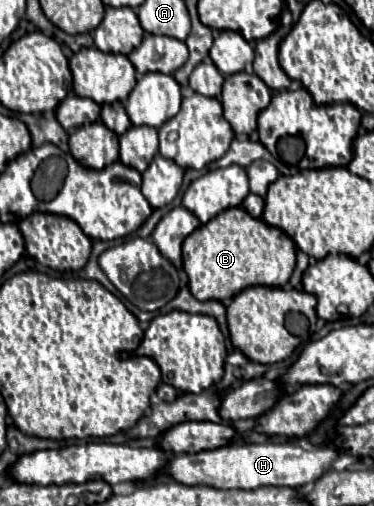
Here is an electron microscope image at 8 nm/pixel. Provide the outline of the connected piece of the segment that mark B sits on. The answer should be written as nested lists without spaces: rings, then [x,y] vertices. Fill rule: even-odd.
[[[241,206],[227,208],[193,230],[183,242],[183,268],[197,300],[233,298],[247,286],[285,286],[295,268],[297,246],[283,230],[251,218]]]

